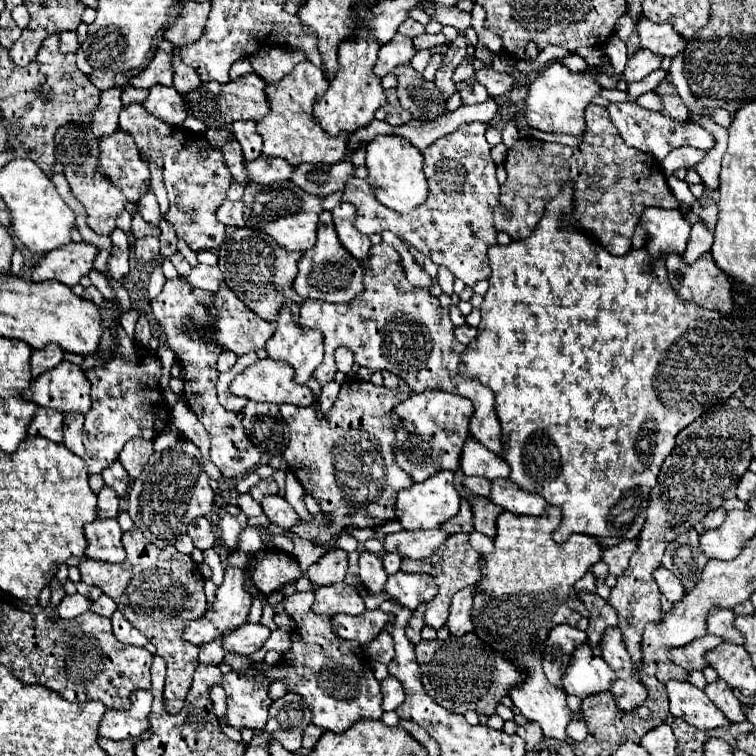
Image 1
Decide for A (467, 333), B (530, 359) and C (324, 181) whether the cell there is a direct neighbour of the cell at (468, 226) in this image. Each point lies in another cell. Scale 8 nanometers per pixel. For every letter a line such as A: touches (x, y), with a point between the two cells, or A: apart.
A: apart
B: touches (489, 260)
C: touches (346, 183)

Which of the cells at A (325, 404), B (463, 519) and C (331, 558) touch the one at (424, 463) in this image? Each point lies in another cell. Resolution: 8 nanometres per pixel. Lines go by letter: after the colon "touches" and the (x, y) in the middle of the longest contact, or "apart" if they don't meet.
A: apart
B: apart
C: apart

